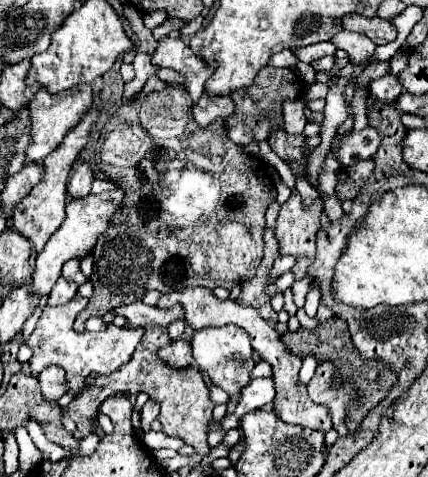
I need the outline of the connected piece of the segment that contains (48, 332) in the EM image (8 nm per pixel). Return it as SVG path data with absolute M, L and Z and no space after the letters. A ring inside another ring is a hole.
M75 294L75 298L67 304L59 306L45 306L37 328L33 334L25 340L25 344L33 350L33 358L30 359L30 367L33 373L40 373L49 366L59 366L65 370L65 382L67 392L75 394L81 390L87 376L93 372L97 376L107 376L115 370L119 370L123 364L127 364L135 352L135 346L141 342L141 328L117 328L115 324L109 324L101 332L75 332L73 322L77 314L86 308L88 299Z

